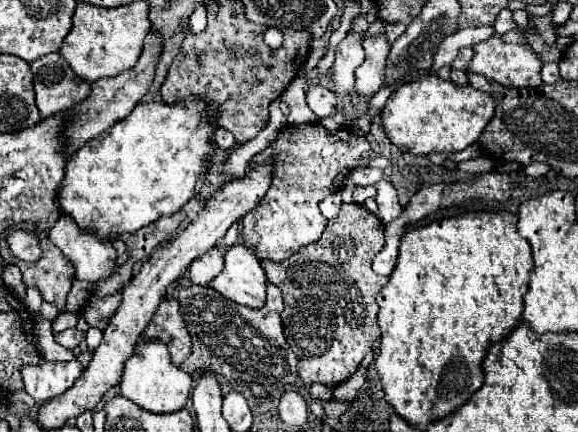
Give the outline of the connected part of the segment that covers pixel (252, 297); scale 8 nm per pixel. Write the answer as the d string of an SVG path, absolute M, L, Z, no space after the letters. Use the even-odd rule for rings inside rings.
M232 245L226 251L226 265L208 287L250 309L260 309L266 301L266 273L256 253L244 245Z

